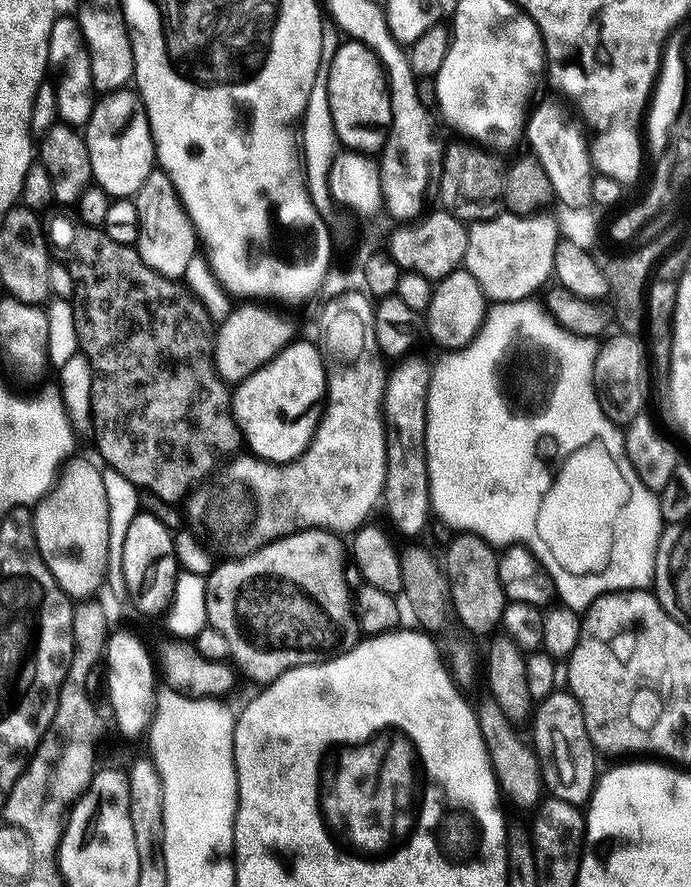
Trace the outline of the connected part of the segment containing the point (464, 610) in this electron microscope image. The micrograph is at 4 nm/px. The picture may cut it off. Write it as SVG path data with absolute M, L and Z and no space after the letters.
M460 532L453 536L456 537L449 542L448 549L444 552L444 560L442 556L442 571L450 582L456 617L473 637L487 637L495 633L503 621L506 603L502 582L498 578L497 549L474 532Z

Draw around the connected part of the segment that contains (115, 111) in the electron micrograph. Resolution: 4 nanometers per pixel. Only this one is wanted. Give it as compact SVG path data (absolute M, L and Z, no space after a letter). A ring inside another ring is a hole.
M121 90L101 95L93 103L88 123L83 125L84 141L90 150L90 170L95 187L113 198L132 198L154 171L156 147L140 93Z

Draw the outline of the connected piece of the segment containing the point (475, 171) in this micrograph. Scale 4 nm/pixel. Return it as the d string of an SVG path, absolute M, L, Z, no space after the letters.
M456 138L444 149L438 173L440 204L443 211L462 221L489 220L500 215L504 198L504 173L502 164L491 156L487 147L468 138Z

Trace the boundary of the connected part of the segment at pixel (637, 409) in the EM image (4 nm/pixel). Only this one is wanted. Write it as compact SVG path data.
M636 334L615 335L609 335L603 341L605 344L596 348L594 382L592 385L604 413L617 426L627 426L635 416L639 416L645 411L644 403L648 400L648 372L644 369L646 344Z

